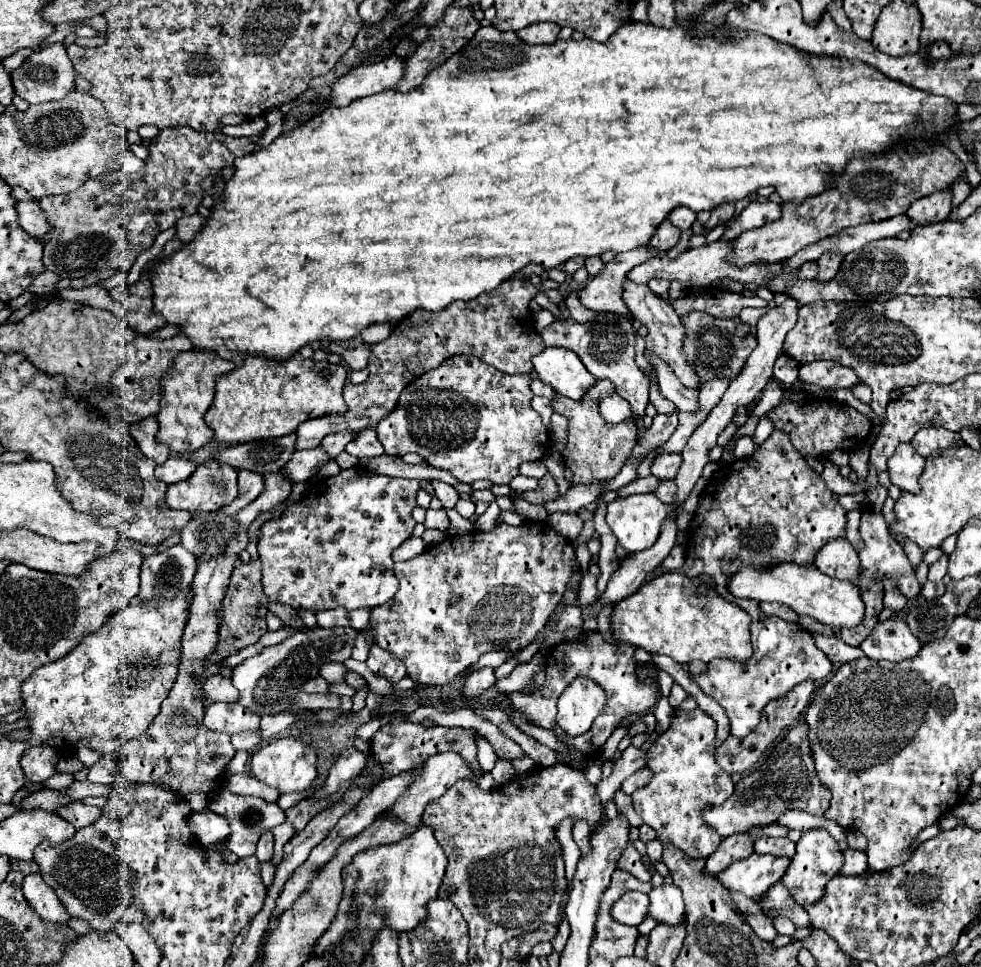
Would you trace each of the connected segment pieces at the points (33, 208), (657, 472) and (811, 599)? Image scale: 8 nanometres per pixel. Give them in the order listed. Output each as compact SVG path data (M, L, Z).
M17 201L15 209L19 215L19 225L32 237L39 239L51 228L37 201Z
M673 453L673 455L657 455L653 465L651 465L651 473L657 479L675 479L677 469L681 467L681 455Z
M777 563L769 569L755 569L753 565L745 565L729 577L727 589L739 599L783 603L795 613L811 615L829 627L853 627L863 619L861 591L851 581L839 581L817 571L815 565L799 567L797 563Z

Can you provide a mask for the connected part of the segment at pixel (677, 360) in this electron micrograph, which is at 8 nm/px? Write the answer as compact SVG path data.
M625 279L625 295L623 295L623 299L625 299L625 305L627 305L629 313L649 329L649 333L645 337L645 347L649 347L649 351L653 351L657 357L661 357L673 369L673 373L681 379L683 385L699 387L699 377L695 375L693 367L687 363L683 351L681 351L685 329L681 325L679 315L673 311L673 307L667 303L667 299L655 295L647 285L631 283L631 279Z

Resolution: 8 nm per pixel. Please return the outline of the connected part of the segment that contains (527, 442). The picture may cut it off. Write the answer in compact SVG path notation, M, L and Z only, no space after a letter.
M453 355L453 359L447 359L441 367L427 371L405 387L395 411L377 425L377 437L387 455L401 457L405 453L417 453L429 465L451 471L461 483L473 483L477 479L509 483L519 473L519 465L541 459L549 443L541 415L531 407L533 393L529 379L529 375L505 375L481 363L481 359L473 359L473 355Z

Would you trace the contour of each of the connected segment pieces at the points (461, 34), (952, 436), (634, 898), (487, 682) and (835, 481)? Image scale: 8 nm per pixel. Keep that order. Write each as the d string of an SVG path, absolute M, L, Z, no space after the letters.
M447 7L445 17L441 23L437 23L435 27L429 29L431 37L425 43L419 43L417 51L405 59L405 77L401 79L401 83L397 83L397 91L411 91L415 87L419 87L423 83L423 79L429 75L429 71L437 69L437 65L445 63L451 55L455 55L463 45L469 43L469 39L475 35L475 31L479 29L479 21L473 17L473 13L467 7Z
M927 427L915 433L911 445L923 455L923 457L931 457L931 455L941 455L945 451L957 449L963 443L961 435L955 431L945 431L945 429L937 429L937 427Z
M627 891L613 903L613 919L623 925L639 925L647 917L649 897L639 891Z
M483 667L483 669L475 669L467 679L465 685L461 689L461 695L465 699L477 699L481 697L489 687L495 685L495 675L493 675L493 667Z
M827 461L827 469L823 469L821 479L825 481L825 485L837 493L837 495L851 495L851 493L859 493L866 490L866 480L858 480L856 483L845 479L839 475L839 467Z

